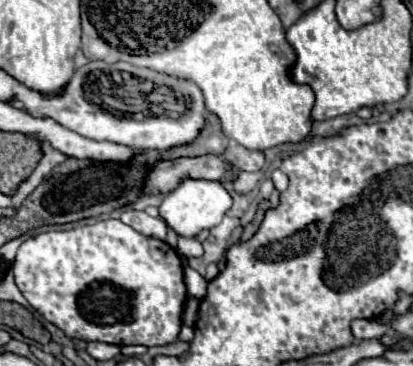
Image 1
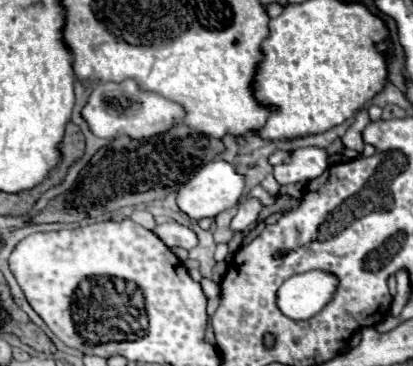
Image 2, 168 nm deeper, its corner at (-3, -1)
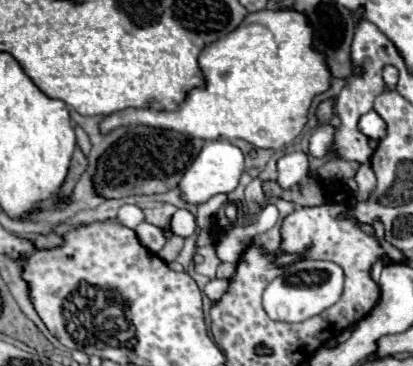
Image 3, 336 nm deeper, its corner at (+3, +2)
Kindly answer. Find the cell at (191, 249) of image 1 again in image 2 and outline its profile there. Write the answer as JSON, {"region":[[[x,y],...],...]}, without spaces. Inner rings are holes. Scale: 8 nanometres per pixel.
{"region":[[[166,221],[154,227],[154,233],[160,237],[160,241],[166,247],[182,247],[182,249],[194,249],[198,245],[198,237],[192,229],[188,229],[186,225],[180,225],[176,221]]]}

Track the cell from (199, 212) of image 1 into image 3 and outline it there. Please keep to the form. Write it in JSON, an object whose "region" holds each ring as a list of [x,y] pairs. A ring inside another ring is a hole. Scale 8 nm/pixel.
{"region":[[[226,140],[206,142],[202,152],[198,154],[198,158],[192,162],[192,166],[186,170],[184,178],[180,180],[182,200],[188,204],[194,204],[194,206],[200,206],[216,194],[230,194],[236,190],[242,172],[244,172],[244,154],[240,148],[236,148],[232,142],[226,142]]]}

